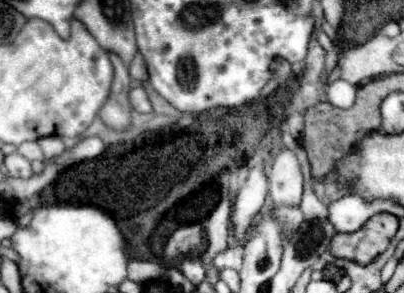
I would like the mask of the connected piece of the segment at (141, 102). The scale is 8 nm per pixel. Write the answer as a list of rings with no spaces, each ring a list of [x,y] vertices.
[[[143,86],[131,88],[131,106],[133,106],[133,110],[137,110],[137,112],[153,112],[151,102],[149,102],[147,92],[145,92]]]

